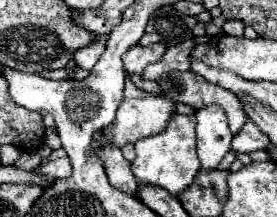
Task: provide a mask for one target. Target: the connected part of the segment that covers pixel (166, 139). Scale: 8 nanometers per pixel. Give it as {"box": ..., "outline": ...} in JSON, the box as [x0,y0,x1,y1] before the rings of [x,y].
{"box":[131,116,199,196],"outline":[[[173,116],[163,132],[135,142],[135,154],[137,158],[131,166],[135,178],[145,184],[161,186],[177,196],[193,182],[199,170],[199,158],[195,150],[195,116]]]}

